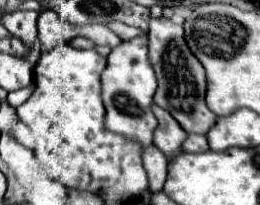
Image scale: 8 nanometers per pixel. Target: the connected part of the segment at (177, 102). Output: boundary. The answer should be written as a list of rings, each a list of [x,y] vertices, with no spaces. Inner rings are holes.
[[[164,17],[152,19],[148,31],[148,51],[158,77],[158,91],[154,97],[156,105],[166,109],[186,133],[208,133],[218,117],[206,105],[206,71],[186,45],[184,29]]]

